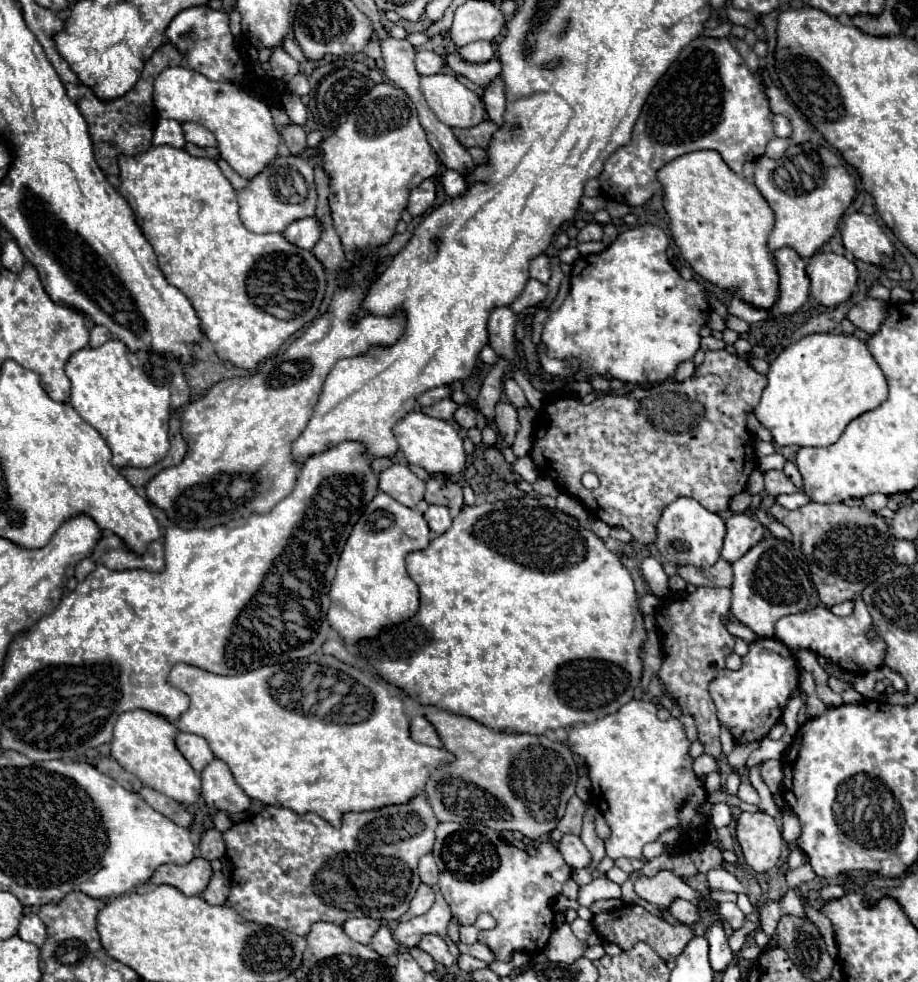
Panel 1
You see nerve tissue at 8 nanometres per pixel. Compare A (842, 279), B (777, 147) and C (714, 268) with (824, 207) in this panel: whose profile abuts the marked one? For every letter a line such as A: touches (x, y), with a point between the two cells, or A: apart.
A: touches (815, 253)
B: touches (780, 156)
C: touches (771, 210)

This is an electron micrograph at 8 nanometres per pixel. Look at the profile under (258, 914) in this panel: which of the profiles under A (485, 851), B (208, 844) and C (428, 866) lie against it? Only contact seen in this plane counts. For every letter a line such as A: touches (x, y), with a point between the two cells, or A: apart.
A: touches (434, 837)
B: touches (224, 844)
C: touches (417, 866)

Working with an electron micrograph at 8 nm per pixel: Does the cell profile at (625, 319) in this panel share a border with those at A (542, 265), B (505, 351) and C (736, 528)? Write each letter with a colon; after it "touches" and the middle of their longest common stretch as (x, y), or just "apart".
A: apart
B: apart
C: apart

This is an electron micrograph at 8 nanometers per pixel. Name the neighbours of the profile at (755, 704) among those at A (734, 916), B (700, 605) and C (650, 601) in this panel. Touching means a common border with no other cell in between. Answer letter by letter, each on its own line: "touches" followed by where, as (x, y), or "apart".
A: apart
B: touches (712, 698)
C: apart

